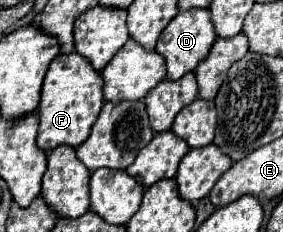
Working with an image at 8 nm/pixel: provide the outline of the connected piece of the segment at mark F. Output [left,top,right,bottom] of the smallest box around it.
[37,54,103,152]

